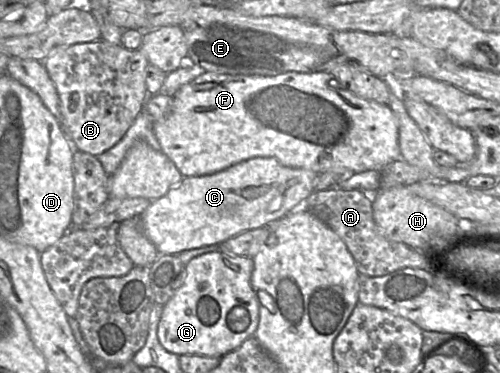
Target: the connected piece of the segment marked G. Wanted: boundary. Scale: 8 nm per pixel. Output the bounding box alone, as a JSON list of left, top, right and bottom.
[158,250,260,357]

